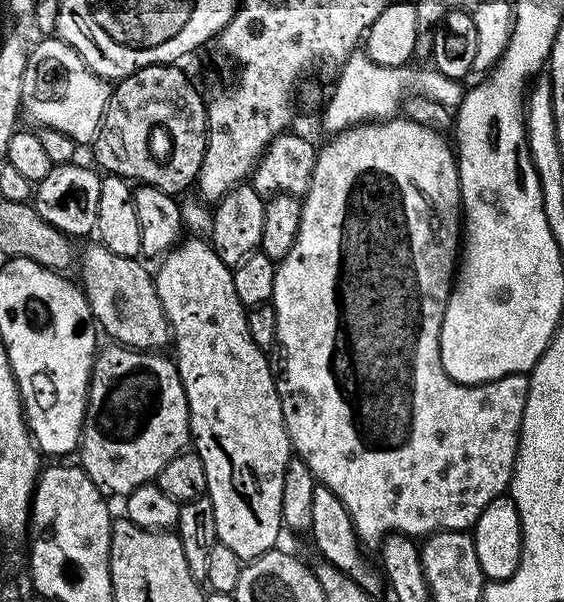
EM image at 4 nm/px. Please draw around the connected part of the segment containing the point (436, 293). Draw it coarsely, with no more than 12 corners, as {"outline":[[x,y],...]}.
{"outline":[[407,116],[277,265],[295,457],[365,547],[471,531],[528,374],[442,368],[462,203]]}

